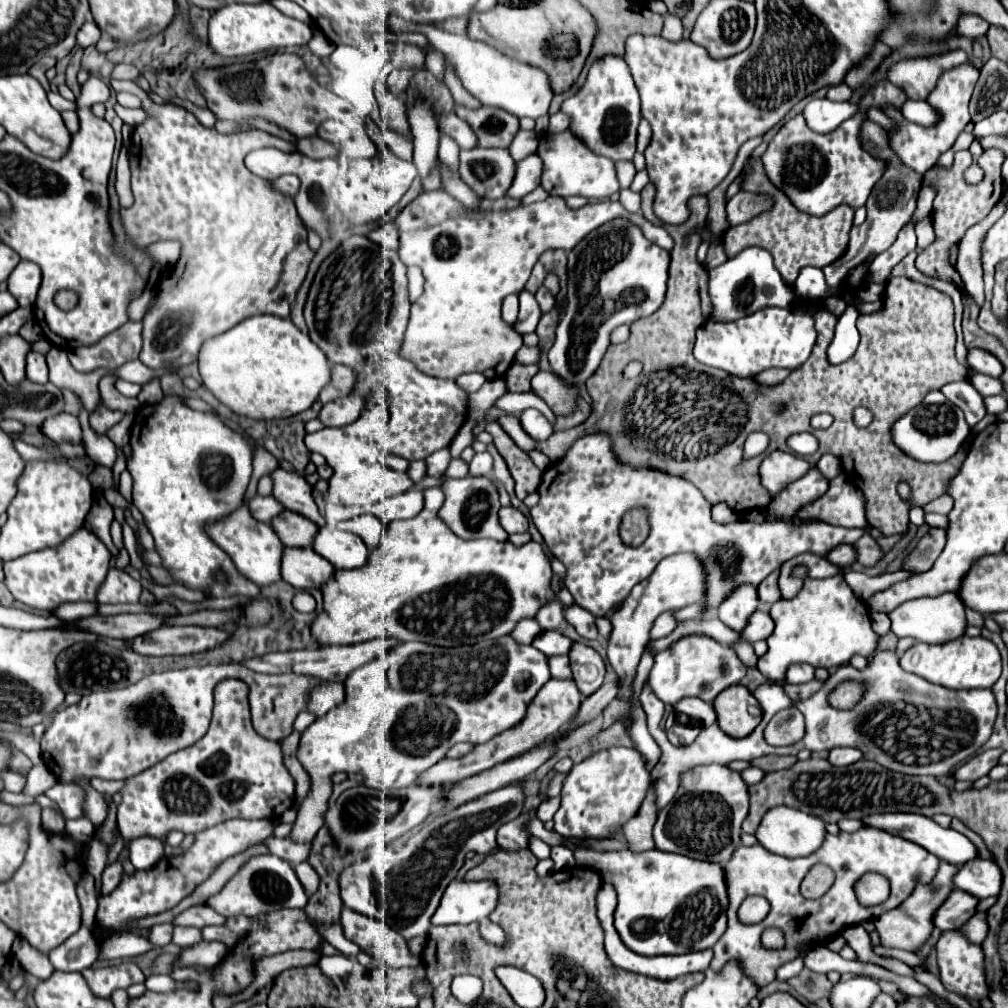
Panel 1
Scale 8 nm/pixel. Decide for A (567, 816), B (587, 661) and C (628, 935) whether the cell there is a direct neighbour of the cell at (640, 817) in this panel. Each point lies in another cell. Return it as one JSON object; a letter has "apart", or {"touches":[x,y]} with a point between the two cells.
{"A":{"touches":[638,807]},"B":"apart","C":{"touches":[640,851]}}

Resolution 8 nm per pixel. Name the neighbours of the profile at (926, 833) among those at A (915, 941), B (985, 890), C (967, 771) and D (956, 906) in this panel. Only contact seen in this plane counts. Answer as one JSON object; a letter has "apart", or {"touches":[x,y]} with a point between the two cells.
{"A":{"touches":[950,863]},"B":{"touches":[967,861]},"C":"apart","D":"apart"}

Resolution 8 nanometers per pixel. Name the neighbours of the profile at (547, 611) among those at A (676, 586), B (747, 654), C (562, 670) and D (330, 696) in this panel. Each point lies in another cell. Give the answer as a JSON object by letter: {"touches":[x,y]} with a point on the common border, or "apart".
{"A":"apart","B":"apart","C":"apart","D":"apart"}

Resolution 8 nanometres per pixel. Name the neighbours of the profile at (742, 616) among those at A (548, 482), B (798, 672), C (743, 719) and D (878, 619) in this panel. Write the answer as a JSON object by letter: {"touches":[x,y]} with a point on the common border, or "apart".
{"A":{"touches":[732,589]},"B":"apart","C":"apart","D":"apart"}

